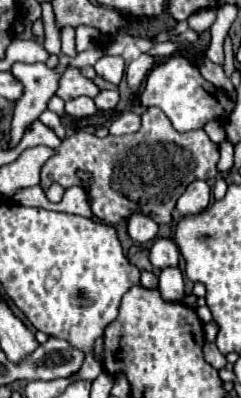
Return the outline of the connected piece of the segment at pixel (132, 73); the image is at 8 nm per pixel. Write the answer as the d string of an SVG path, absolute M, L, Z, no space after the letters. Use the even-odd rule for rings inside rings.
M143 53L139 59L131 61L127 65L127 71L125 71L125 79L127 79L127 85L131 91L137 91L139 85L143 83L143 79L147 77L147 73L151 71L151 67L155 65L155 59L147 53Z

